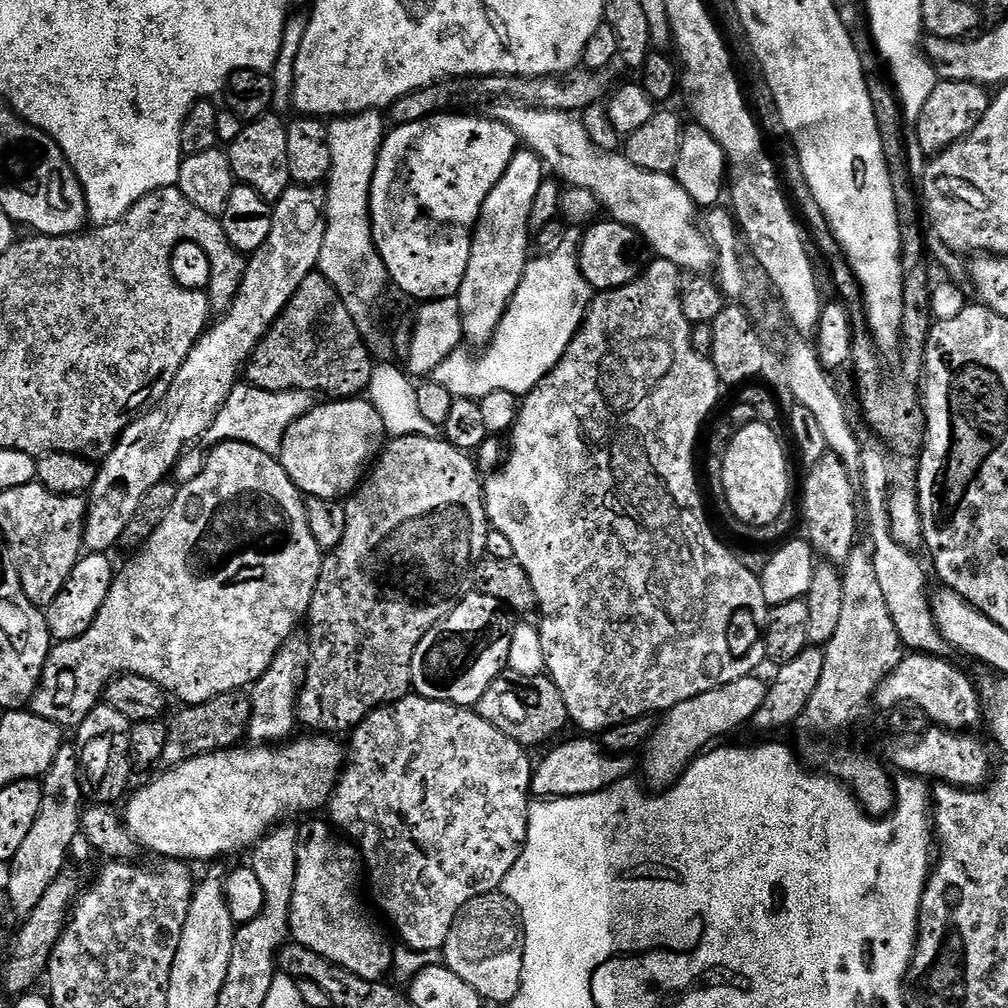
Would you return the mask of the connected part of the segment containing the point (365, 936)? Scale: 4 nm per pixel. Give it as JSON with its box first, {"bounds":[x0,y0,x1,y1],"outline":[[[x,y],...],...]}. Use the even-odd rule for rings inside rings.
{"bounds":[290,818,394,980],"outline":[[[316,818],[305,819],[308,821],[299,825],[298,876],[290,906],[291,939],[314,950],[314,954],[322,954],[322,958],[330,958],[330,962],[358,974],[358,978],[384,980],[393,971],[394,948],[372,925],[360,901],[362,857],[359,847],[347,839],[332,836],[331,823],[323,824],[312,819]]]}

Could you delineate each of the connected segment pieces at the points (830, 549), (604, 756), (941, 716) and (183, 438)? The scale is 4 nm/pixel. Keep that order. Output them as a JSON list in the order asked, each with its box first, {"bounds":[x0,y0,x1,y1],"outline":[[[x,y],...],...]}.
[{"bounds":[804,451,862,566],"outline":[[[830,451],[818,458],[818,462],[814,462],[807,471],[808,477],[804,480],[804,528],[808,531],[806,539],[825,561],[837,566],[843,565],[844,560],[850,558],[850,554],[857,548],[856,531],[862,528],[861,517],[860,520],[856,517],[858,488],[853,473],[846,470],[842,458]]]},{"bounds":[532,734,633,800],"outline":[[[580,734],[577,737],[577,740],[561,739],[556,742],[561,744],[553,743],[547,749],[549,752],[541,760],[535,761],[532,770],[533,797],[541,800],[557,800],[567,796],[585,796],[601,792],[633,775],[631,755],[608,752],[600,744],[599,739],[589,738],[587,735]]]},{"bounds":[875,654,982,730],"outline":[[[908,654],[899,666],[878,686],[875,707],[891,710],[899,704],[917,704],[926,710],[929,721],[942,728],[976,730],[982,724],[980,694],[974,680],[960,668],[955,668],[944,656]]]},{"bounds":[84,186,326,554],"outline":[[[290,186],[282,194],[282,198],[275,200],[270,234],[266,234],[266,242],[262,242],[262,246],[258,246],[258,250],[247,257],[244,276],[240,279],[240,289],[236,291],[235,298],[221,315],[225,316],[217,324],[215,321],[205,331],[200,341],[194,345],[182,362],[178,374],[174,374],[174,382],[170,382],[163,396],[159,397],[158,403],[149,407],[143,414],[137,415],[129,423],[117,440],[114,450],[110,450],[110,454],[105,456],[97,467],[96,481],[93,482],[86,496],[88,513],[84,523],[84,546],[88,552],[108,554],[113,551],[112,547],[115,549],[119,545],[126,526],[130,526],[150,486],[158,486],[158,482],[173,471],[186,449],[195,445],[196,439],[200,440],[208,431],[220,408],[241,379],[252,351],[259,346],[261,338],[268,333],[273,322],[280,316],[280,311],[286,307],[298,290],[298,286],[308,275],[317,271],[325,230],[326,196],[319,187]]]}]

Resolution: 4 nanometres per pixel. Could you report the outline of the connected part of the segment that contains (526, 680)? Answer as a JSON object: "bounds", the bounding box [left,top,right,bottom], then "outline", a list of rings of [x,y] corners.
{"bounds":[478,672,570,750],"outline":[[[517,672],[501,674],[486,690],[486,694],[482,694],[478,711],[482,718],[486,718],[486,722],[490,722],[495,728],[502,730],[502,734],[524,745],[528,750],[532,750],[535,744],[547,745],[553,738],[559,737],[561,735],[559,732],[570,724],[566,702],[562,702],[562,690],[558,690],[552,677],[547,674],[538,676],[523,676]]]}

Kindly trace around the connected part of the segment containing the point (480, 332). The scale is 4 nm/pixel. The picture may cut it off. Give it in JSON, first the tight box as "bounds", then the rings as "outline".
{"bounds":[458,150,545,345],"outline":[[[518,150],[506,166],[502,178],[498,178],[494,190],[490,190],[486,202],[480,207],[480,217],[476,220],[472,234],[470,262],[466,266],[466,274],[458,293],[463,339],[468,344],[487,345],[502,314],[508,309],[514,290],[518,290],[518,282],[522,282],[522,274],[530,259],[530,206],[534,206],[534,194],[538,194],[538,186],[542,186],[545,178],[544,161],[535,152]]]}

